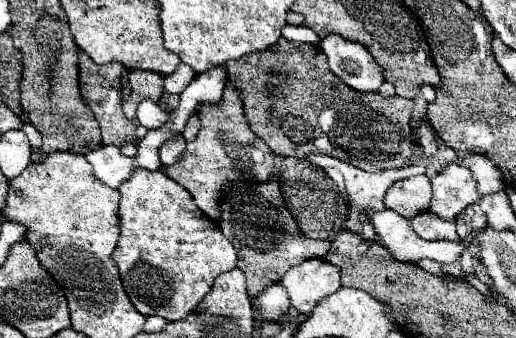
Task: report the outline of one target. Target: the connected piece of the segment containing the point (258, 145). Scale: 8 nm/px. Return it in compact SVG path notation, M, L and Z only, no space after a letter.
M228 77L222 103L218 105L204 105L198 111L200 117L200 131L194 141L186 141L186 151L182 159L178 159L174 165L162 165L160 171L174 179L178 185L182 185L196 205L214 221L220 217L220 197L224 187L228 183L236 181L252 181L252 183L264 183L272 175L274 167L274 153L266 143L254 135L254 131L248 125L248 119L244 115L240 93L234 87L234 81Z

